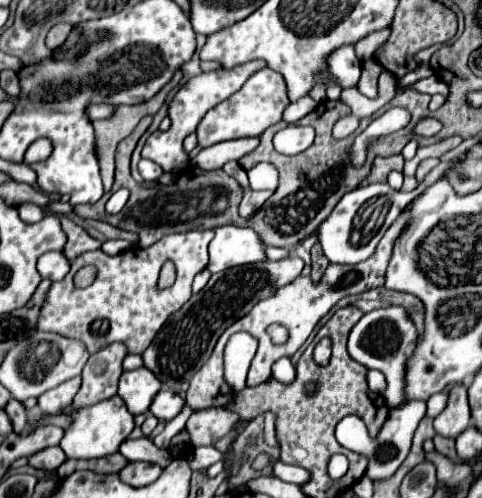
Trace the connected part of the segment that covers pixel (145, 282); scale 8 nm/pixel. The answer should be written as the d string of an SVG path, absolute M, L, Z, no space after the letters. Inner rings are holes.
M187 231L167 235L147 249L133 247L115 257L103 253L101 249L81 253L71 261L71 271L67 277L51 285L37 329L79 339L85 343L89 353L105 349L111 343L123 343L129 353L141 355L151 345L157 331L171 317L171 313L179 311L191 297L193 277L207 267L207 245L211 239L211 231ZM165 261L173 261L177 279L173 287L157 291L153 275L159 275ZM85 265L95 265L99 275L91 287L77 289L73 285L73 275Z

